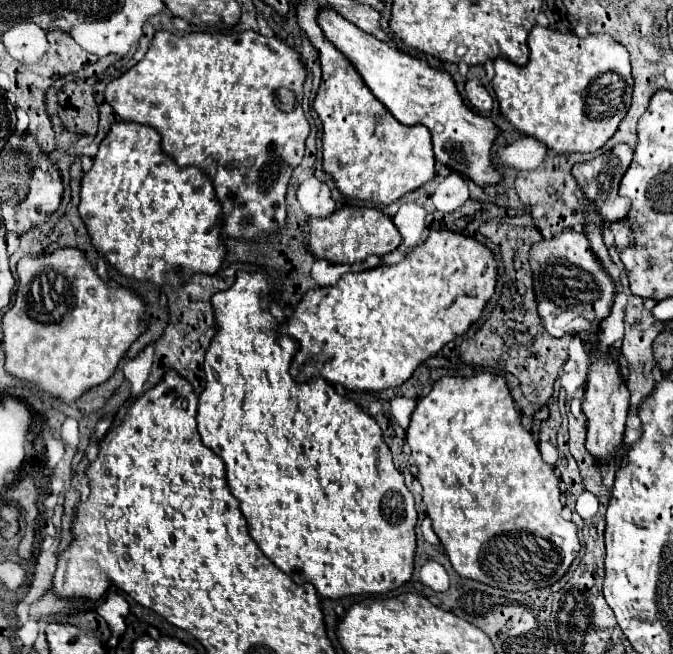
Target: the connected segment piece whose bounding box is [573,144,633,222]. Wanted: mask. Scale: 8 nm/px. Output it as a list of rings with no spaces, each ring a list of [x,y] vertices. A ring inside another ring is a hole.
[[[617,144],[613,150],[603,152],[603,154],[599,154],[593,160],[581,162],[581,164],[573,166],[573,176],[579,182],[583,194],[597,204],[597,210],[601,212],[601,216],[605,218],[605,222],[615,222],[615,220],[625,218],[627,212],[629,212],[629,208],[631,208],[631,202],[627,198],[621,198],[617,194],[619,182],[621,182],[623,174],[627,172],[629,164],[631,164],[631,156],[633,156],[633,148],[629,144]]]

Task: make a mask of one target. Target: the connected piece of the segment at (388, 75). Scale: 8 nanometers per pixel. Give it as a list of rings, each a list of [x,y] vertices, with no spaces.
[[[323,8],[317,16],[325,38],[355,66],[369,90],[383,102],[383,106],[405,126],[423,124],[433,136],[433,152],[437,162],[447,164],[451,170],[467,174],[479,186],[501,182],[501,174],[491,164],[491,144],[499,134],[497,126],[467,108],[457,92],[453,78],[447,72],[427,66],[425,60],[409,56],[387,42],[377,40],[373,34],[363,32],[331,8]]]

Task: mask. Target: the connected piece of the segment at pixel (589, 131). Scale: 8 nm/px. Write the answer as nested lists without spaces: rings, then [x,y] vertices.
[[[539,24],[529,32],[527,44],[530,56],[525,66],[511,64],[505,58],[495,60],[495,78],[491,80],[491,84],[497,94],[501,114],[519,132],[541,140],[553,152],[595,152],[605,146],[631,104],[633,78],[627,50],[607,34],[589,34],[587,38],[579,38],[573,32],[563,34]]]

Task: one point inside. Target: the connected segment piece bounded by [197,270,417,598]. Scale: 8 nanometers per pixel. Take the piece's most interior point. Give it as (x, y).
(323, 501)

